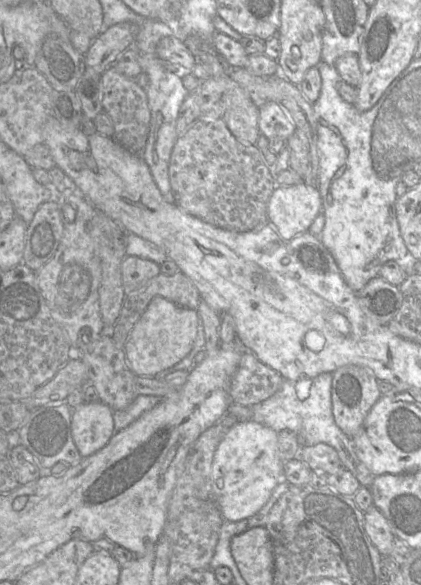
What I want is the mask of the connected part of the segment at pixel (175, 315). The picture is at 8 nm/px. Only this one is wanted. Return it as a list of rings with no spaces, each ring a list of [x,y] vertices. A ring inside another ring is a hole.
[[[161,296],[154,297],[134,324],[123,346],[128,368],[140,377],[156,376],[175,365],[191,351],[198,332],[195,309],[179,306]]]

